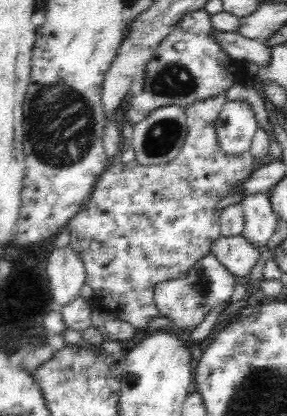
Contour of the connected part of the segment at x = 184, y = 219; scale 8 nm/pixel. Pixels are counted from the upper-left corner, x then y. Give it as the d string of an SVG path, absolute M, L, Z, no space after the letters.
M218 92L210 98L198 100L189 104L185 108L185 115L187 116L188 136L186 142L182 147L181 153L176 157L174 162L166 164L166 166L139 166L136 162L128 162L128 164L122 164L117 158L112 160L110 166L106 168L105 172L100 176L94 190L84 204L82 211L74 215L67 224L67 229L70 234L70 247L74 250L74 253L78 254L86 271L85 283L94 290L94 297L98 298L100 307L104 310L110 310L112 314L122 320L130 323L136 329L146 329L149 321L159 316L153 300L153 288L158 282L164 282L168 278L182 278L190 266L194 264L199 258L204 258L210 253L211 245L221 238L220 233L220 221L219 212L216 211L216 205L227 195L232 195L235 192L236 186L242 185L243 180L250 177L254 170L255 160L252 159L250 151L239 154L237 157L224 157L218 149L218 141L216 141L216 133L214 128L214 122L219 114L220 108L224 106L226 101L226 92Z

